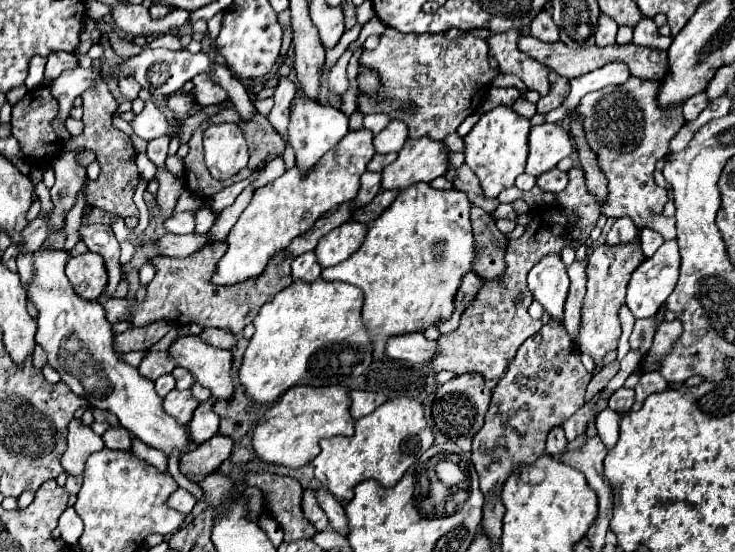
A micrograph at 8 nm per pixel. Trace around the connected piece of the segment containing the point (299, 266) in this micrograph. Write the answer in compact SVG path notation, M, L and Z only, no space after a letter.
M314 251L302 253L300 257L296 257L296 259L292 261L292 277L294 277L294 279L314 281L314 279L320 277L320 273L322 273L322 267L320 267Z

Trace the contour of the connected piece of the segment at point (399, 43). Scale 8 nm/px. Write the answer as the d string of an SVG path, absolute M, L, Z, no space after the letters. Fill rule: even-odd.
M386 27L376 49L364 49L360 71L366 69L378 73L380 91L376 97L358 93L358 111L364 115L384 113L390 119L403 120L410 138L428 135L436 141L442 141L468 115L476 113L492 79L500 75L500 69L488 65L488 45L474 35L458 39L448 39L444 33L400 35L394 27ZM410 105L416 107L414 113L406 111Z

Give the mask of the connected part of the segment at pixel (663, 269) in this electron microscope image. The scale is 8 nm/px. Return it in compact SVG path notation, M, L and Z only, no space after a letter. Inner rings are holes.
M664 241L660 249L632 273L632 279L628 283L628 295L626 295L626 305L632 311L632 315L636 319L646 319L648 315L654 315L662 307L662 303L668 299L668 295L674 291L678 275L680 275L678 243Z

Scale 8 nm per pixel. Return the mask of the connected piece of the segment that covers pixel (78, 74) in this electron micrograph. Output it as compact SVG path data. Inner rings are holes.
M76 67L76 69L70 69L70 71L64 71L62 75L58 75L56 79L52 81L46 81L44 85L48 85L50 93L58 99L60 103L60 113L56 117L56 133L62 141L68 141L70 139L70 133L66 131L64 123L70 115L70 109L72 109L72 103L78 95L82 95L88 87L92 87L96 73L92 69L82 69L82 67Z

